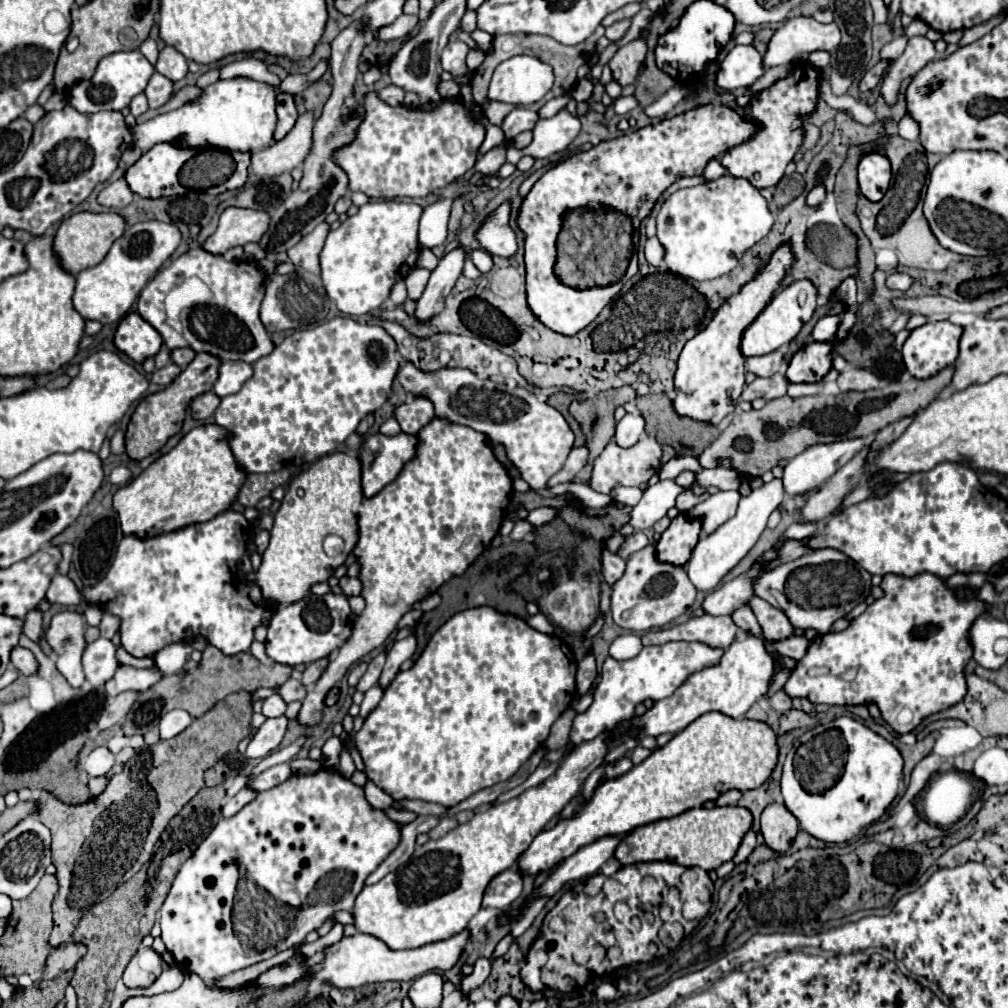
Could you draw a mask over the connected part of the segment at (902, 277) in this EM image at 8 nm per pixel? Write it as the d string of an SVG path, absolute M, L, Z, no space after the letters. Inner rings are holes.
M896 272L896 274L890 274L890 276L886 278L886 286L888 286L890 290L900 290L900 292L904 292L904 290L910 288L910 284L912 284L912 278L910 278L906 272Z

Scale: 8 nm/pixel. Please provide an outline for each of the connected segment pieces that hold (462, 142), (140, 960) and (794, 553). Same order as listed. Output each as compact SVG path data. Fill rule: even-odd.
M372 92L364 98L364 108L366 118L362 122L362 128L358 128L354 144L350 144L350 148L344 148L342 152L336 152L338 164L346 168L350 176L352 192L360 190L370 198L420 198L438 188L444 188L446 184L454 182L464 172L474 168L478 160L476 152L484 140L484 128L482 124L470 124L470 120L466 120L466 106L460 100L446 100L442 102L442 108L438 108L438 112L426 112L422 108L406 106L390 108L388 104L382 104Z
M140 946L140 950L134 954L130 964L126 966L126 972L122 976L124 984L128 988L134 986L150 986L156 982L156 978L162 974L162 956L156 954L152 948Z
M804 538L804 540L790 540L790 542L786 542L782 548L778 548L778 552L782 552L782 560L778 560L778 564L788 562L788 560L794 560L794 558L800 558L800 556L806 554L806 552L812 552L812 550L806 548L804 544L806 544L806 538Z

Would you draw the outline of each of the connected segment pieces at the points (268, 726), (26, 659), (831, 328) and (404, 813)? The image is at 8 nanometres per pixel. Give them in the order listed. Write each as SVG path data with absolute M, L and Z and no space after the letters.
M278 716L274 720L266 720L258 728L254 738L250 740L250 744L246 748L246 758L264 758L272 750L276 750L284 738L286 726L288 726L288 720L284 716Z
M16 646L14 652L12 652L12 664L14 664L14 666L18 668L18 672L24 674L24 676L32 676L32 674L36 674L36 670L38 670L38 660L36 660L36 656L34 656L30 650L20 648L20 646Z
M828 314L828 316L824 316L816 322L816 326L812 330L812 338L816 342L830 342L830 340L834 340L834 334L836 334L838 326L840 326L840 316Z
M392 806L385 811L386 815L398 824L406 824L417 818L417 814L406 809L396 810Z

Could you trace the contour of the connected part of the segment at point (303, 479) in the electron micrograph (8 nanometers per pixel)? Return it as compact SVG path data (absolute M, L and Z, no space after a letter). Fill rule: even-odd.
M334 452L316 460L308 470L300 472L286 488L286 496L274 516L274 526L270 530L270 544L262 554L262 564L256 574L250 574L260 588L266 600L274 600L278 604L298 602L308 594L308 588L316 582L326 582L332 572L346 560L358 540L358 512L356 508L362 502L362 488L360 488L360 460L356 456L348 456L342 452ZM328 534L342 534L344 552L330 558L322 550L322 542Z

